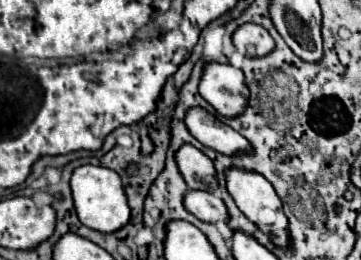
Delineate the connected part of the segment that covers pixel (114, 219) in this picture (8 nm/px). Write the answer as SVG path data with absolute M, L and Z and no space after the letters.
M92 164L80 166L74 170L70 186L72 186L78 218L84 226L104 232L104 234L112 234L130 222L130 206L126 200L122 178L114 170L104 168L104 166L92 166Z

